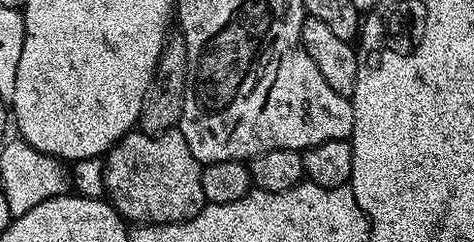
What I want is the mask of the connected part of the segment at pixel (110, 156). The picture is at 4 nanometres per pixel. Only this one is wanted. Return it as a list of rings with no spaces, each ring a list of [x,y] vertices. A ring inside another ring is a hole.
[[[132,130],[106,153],[102,183],[105,195],[123,220],[138,226],[179,224],[200,214],[206,204],[200,186],[202,170],[203,165],[188,150],[181,132],[171,130],[161,136],[149,136],[141,130]]]

